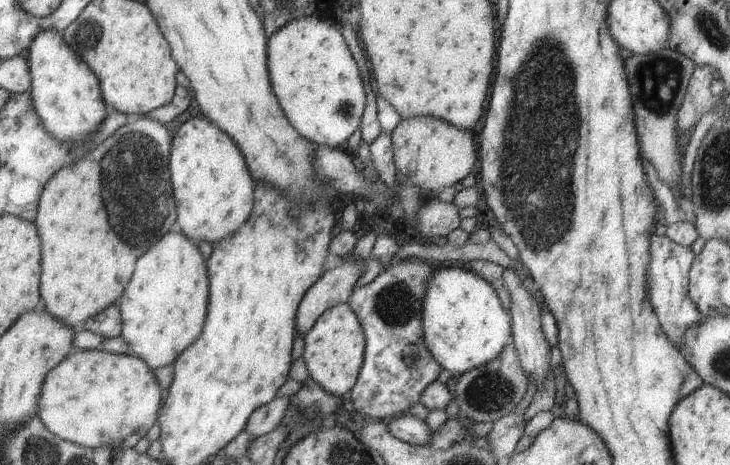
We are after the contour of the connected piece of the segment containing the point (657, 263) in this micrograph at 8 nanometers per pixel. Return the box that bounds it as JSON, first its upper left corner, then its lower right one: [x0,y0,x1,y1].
[648,235,701,348]

